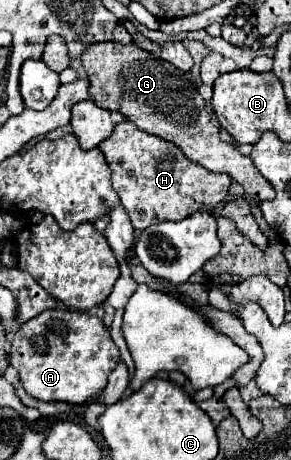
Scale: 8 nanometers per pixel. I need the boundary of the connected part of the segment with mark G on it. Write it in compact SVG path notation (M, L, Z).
M93 43L83 51L81 59L89 77L89 95L99 107L119 111L135 127L175 143L191 161L209 171L229 173L233 181L245 187L245 193L253 201L275 199L275 189L263 179L263 175L259 175L259 171L255 171L251 159L241 155L235 145L219 139L219 129L209 121L211 115L205 107L205 99L183 71L135 43Z

